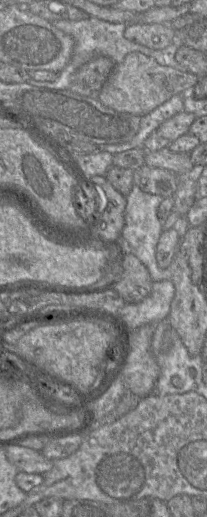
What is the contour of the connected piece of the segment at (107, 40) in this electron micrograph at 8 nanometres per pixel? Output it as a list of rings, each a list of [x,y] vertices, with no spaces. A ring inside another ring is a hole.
[[[92,16],[81,20],[56,20],[51,23],[57,29],[73,38],[74,49],[72,57],[65,68],[59,72],[56,81],[36,81],[35,79],[30,78],[28,82],[35,86],[55,89],[69,89],[72,82],[72,76],[82,65],[89,62],[93,58],[107,56],[111,58],[116,64],[121,63],[127,54],[134,51],[141,52],[149,57],[152,57],[160,65],[173,67],[180,71],[188,71],[186,67],[180,64],[175,58],[176,51],[183,45],[182,30],[175,30],[173,42],[168,47],[161,50],[155,50],[125,38],[124,31],[127,26],[126,23],[108,22]]]

